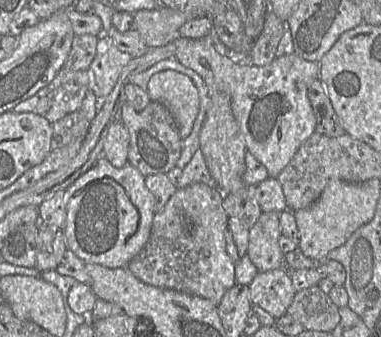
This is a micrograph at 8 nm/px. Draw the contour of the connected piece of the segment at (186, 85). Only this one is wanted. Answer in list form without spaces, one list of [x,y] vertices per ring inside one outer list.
[[[164,70],[151,76],[146,91],[151,100],[167,107],[177,123],[180,138],[182,140],[187,138],[199,111],[199,92],[192,80],[175,70]]]

